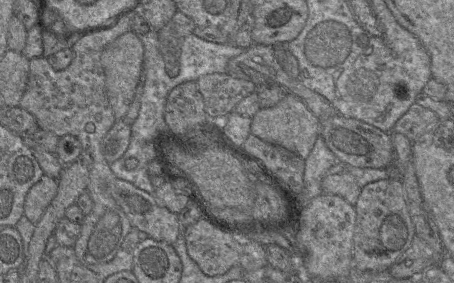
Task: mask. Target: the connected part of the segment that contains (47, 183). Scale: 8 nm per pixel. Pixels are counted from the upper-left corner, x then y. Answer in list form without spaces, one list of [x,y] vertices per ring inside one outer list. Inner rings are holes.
[[[44,174],[26,194],[24,216],[36,225],[56,196],[57,190],[57,180]]]

